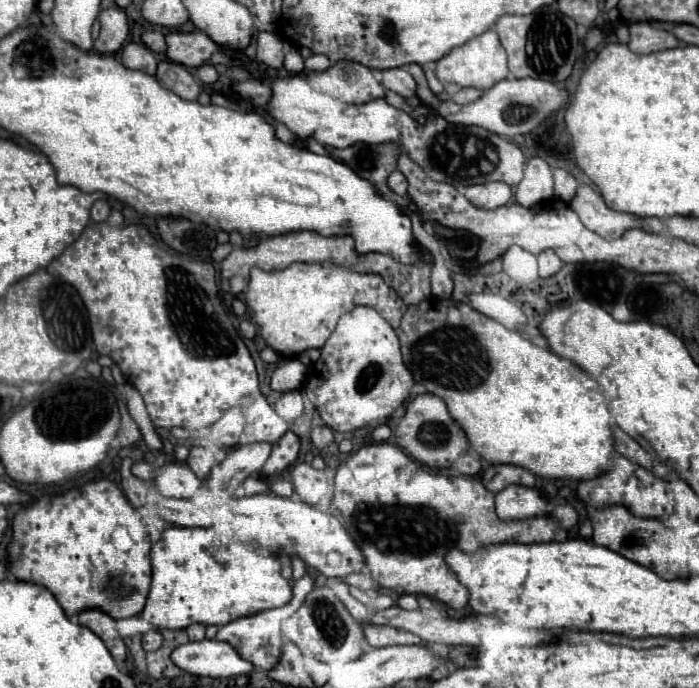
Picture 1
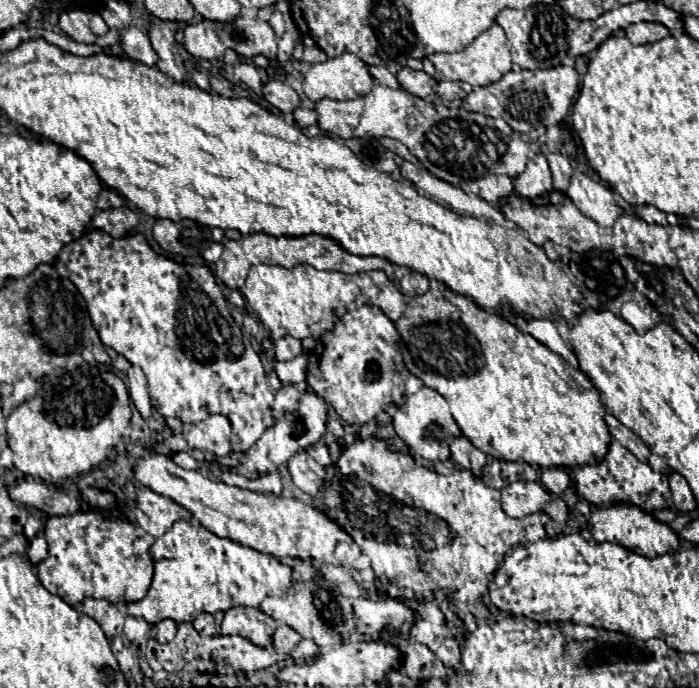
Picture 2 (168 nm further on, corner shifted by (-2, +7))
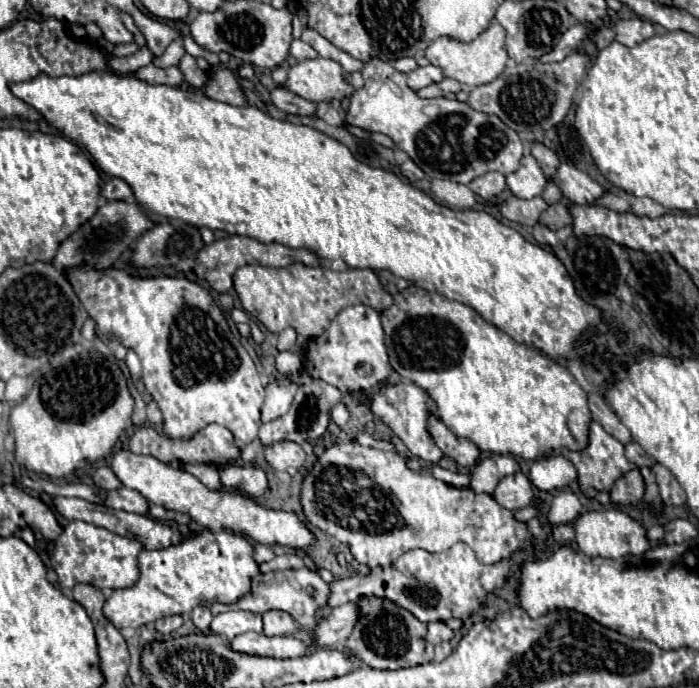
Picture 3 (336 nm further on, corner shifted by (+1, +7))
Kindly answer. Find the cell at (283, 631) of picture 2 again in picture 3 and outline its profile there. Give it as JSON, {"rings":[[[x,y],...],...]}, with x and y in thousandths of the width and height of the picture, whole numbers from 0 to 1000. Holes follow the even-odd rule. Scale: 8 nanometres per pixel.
{"rings":[[[385,887],[376,892],[379,924],[416,924],[425,919],[422,901],[399,887]]]}

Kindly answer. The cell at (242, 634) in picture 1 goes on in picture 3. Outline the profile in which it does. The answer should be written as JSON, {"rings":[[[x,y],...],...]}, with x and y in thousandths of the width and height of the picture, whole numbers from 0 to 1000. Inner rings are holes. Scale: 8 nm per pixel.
{"rings":[[[328,887],[319,892],[310,892],[302,904],[302,919],[319,922],[328,930],[348,919],[376,919],[376,901],[371,892],[351,890],[351,887]]]}

